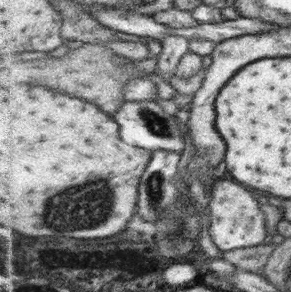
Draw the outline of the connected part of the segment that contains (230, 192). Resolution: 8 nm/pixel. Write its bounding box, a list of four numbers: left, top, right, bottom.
[210,180,270,252]

